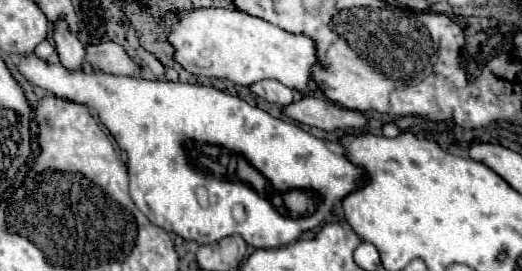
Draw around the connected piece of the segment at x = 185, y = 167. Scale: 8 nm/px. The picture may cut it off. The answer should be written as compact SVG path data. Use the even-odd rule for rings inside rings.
M35 54L19 56L17 70L33 86L49 90L57 98L85 104L97 112L119 148L127 152L129 190L135 206L151 220L151 224L179 234L185 240L213 244L221 238L239 234L253 248L277 248L297 240L303 232L317 228L325 214L333 210L343 196L361 186L363 172L343 154L331 152L323 140L215 88L167 80L143 80L135 76L111 76L107 72L67 72L63 64L49 64ZM187 140L199 140L223 146L231 152L241 152L279 194L289 190L317 192L317 210L299 218L285 206L273 206L269 198L257 194L245 182L221 186L221 180L193 180L193 168L185 156ZM237 210L245 212L243 218Z

